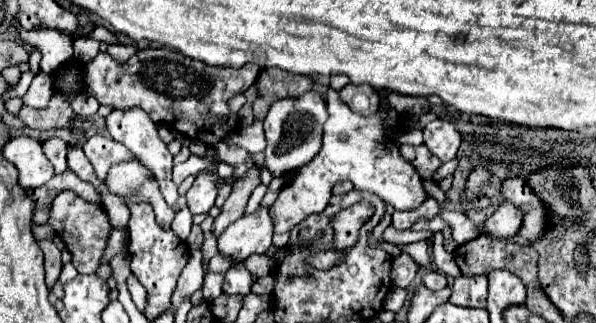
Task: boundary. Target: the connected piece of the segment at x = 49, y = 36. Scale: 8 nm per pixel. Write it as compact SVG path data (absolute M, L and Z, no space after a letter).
M17 28L19 36L23 42L35 46L41 50L40 69L46 74L53 74L53 70L63 62L71 60L73 56L73 40L65 32L51 30L51 28L41 28L41 30L25 30Z

